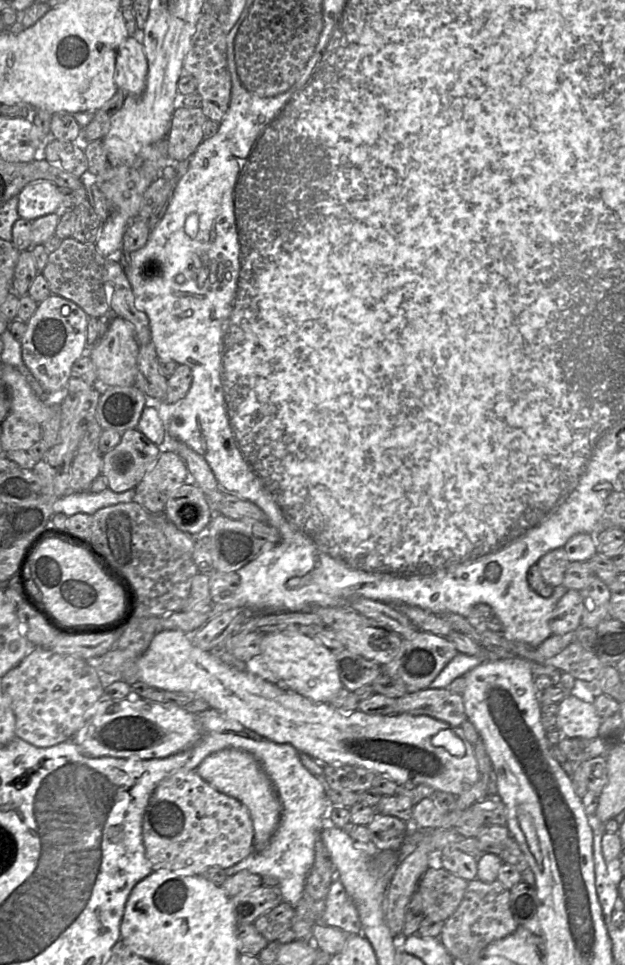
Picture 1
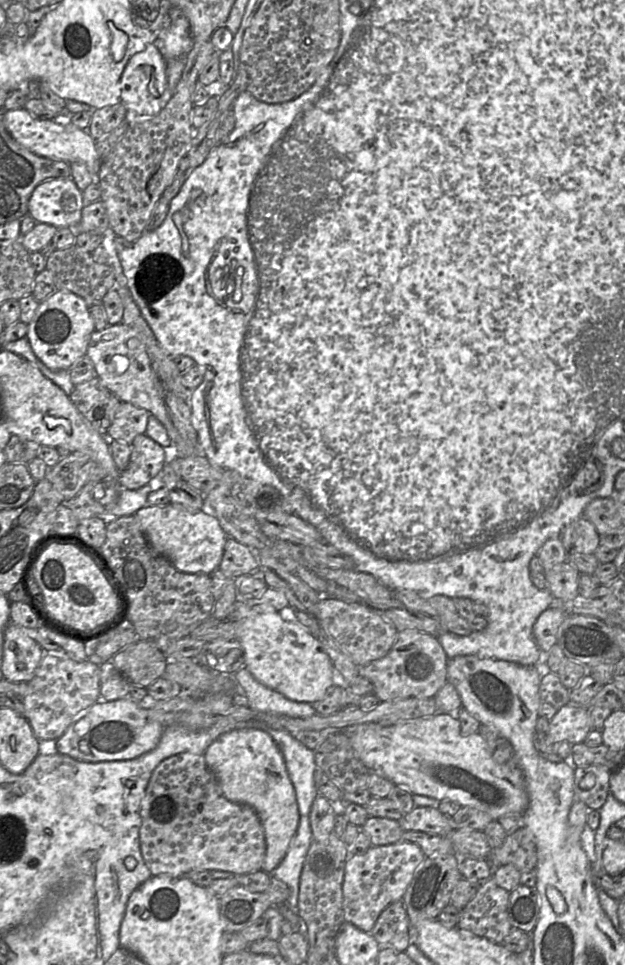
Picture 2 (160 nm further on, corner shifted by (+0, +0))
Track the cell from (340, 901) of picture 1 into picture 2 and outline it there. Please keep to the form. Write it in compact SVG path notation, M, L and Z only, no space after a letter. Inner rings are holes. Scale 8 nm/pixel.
M400 840L394 844L371 846L366 853L347 860L342 885L345 922L371 932L381 912L403 898L416 869L425 858L416 844Z

